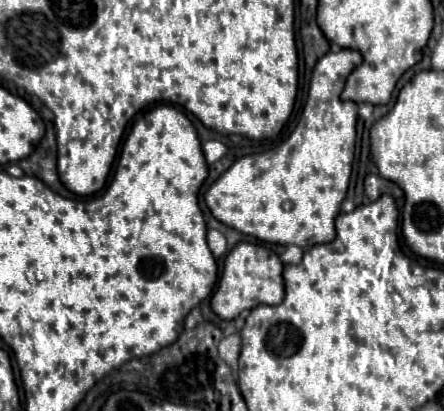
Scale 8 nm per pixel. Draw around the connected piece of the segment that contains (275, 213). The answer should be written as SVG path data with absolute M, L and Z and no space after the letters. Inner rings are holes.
M349 48L327 52L323 58L317 60L313 78L311 78L307 104L291 136L273 150L239 158L205 192L205 202L211 214L219 222L243 234L249 234L253 238L259 238L271 244L283 244L283 246L295 244L301 248L309 248L315 244L327 244L329 240L335 240L333 220L341 212L341 202L347 194L349 176L353 168L353 156L355 156L355 126L357 126L357 104L351 100L341 100L341 92L343 92L349 72L357 68L361 62L363 62L363 56L357 50L349 50ZM285 200L293 202L291 210L283 210Z

